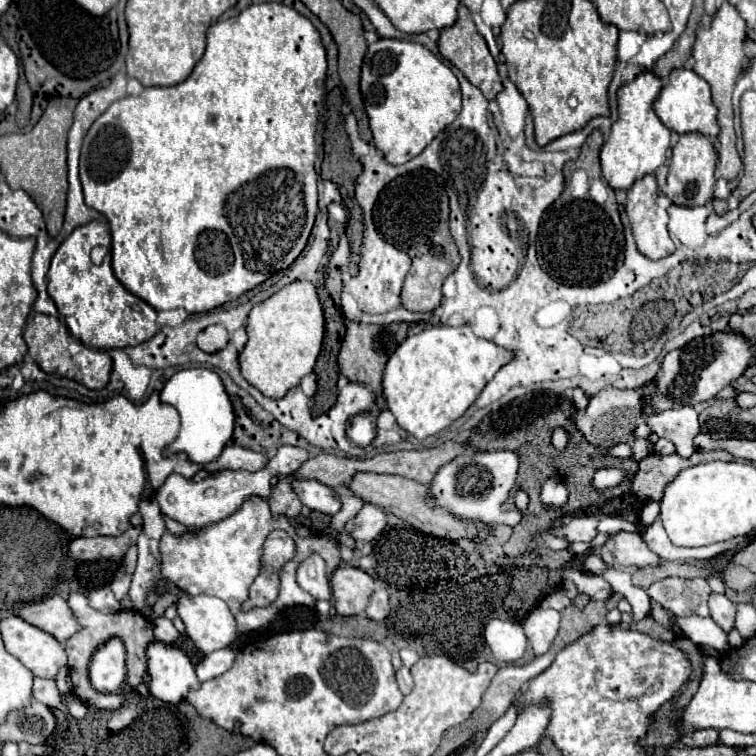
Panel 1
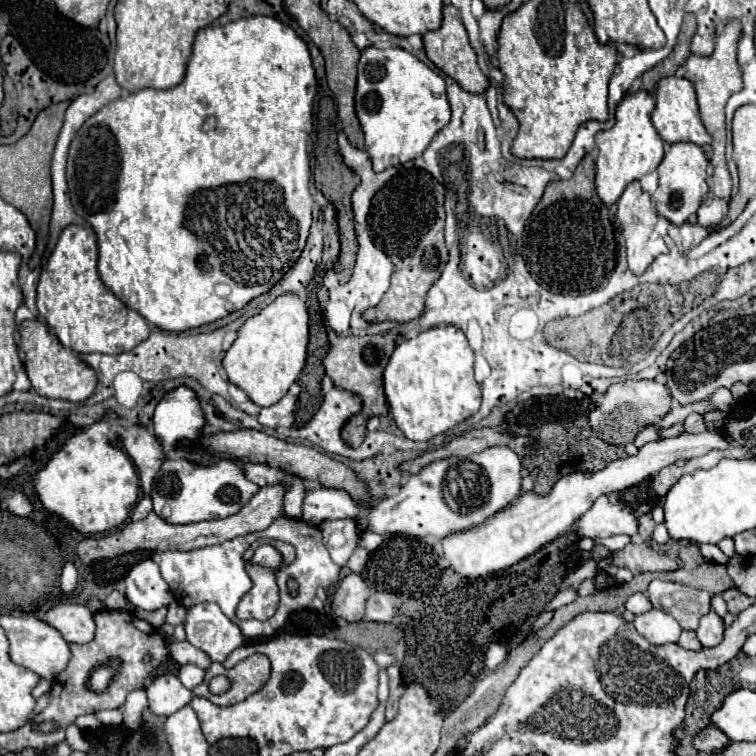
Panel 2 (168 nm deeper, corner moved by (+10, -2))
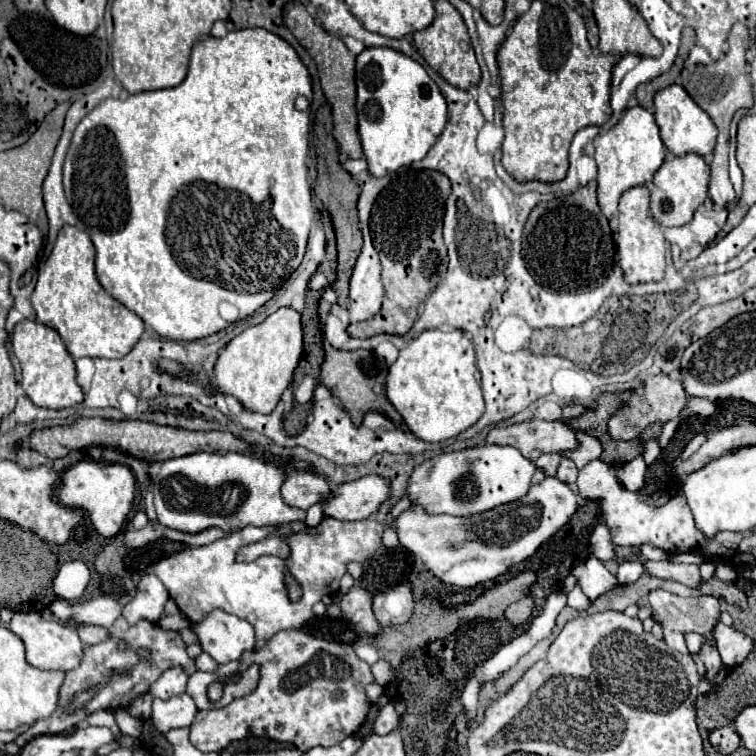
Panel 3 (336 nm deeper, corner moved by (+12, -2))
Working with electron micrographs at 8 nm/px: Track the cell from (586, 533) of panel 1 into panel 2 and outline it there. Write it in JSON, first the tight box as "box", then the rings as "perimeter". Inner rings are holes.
{"box":[574,495,638,537],"perimeter":[[[602,495],[596,503],[578,519],[574,529],[582,537],[612,537],[612,535],[638,535],[636,513],[622,503],[616,495]]]}

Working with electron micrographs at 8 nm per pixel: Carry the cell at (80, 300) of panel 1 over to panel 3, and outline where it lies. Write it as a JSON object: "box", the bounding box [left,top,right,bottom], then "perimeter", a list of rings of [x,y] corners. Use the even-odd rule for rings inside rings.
{"box":[32,225,144,357],"perimeter":[[[64,225],[58,233],[56,245],[38,275],[38,283],[32,293],[32,307],[37,321],[52,327],[62,337],[66,349],[76,357],[124,357],[142,337],[144,321],[110,297],[96,279],[94,273],[94,245],[90,237]]]}

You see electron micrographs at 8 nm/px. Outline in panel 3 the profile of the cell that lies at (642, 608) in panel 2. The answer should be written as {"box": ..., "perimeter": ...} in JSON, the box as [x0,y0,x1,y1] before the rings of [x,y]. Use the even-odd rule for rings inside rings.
{"box":[684,633,714,653],"perimeter":[[[688,633],[688,635],[684,635],[684,639],[686,639],[686,645],[688,645],[688,651],[690,651],[690,653],[698,653],[698,651],[700,651],[700,645],[704,643],[704,639],[708,639],[710,643],[714,643],[712,637],[696,635],[696,633]]]}

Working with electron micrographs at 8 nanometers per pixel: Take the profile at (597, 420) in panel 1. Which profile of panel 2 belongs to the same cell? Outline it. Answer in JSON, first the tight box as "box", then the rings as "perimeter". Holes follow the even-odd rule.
{"box":[590,379,672,445],"perimeter":[[[640,379],[640,381],[622,381],[612,385],[598,407],[590,413],[590,427],[598,439],[610,445],[626,445],[636,439],[636,435],[646,427],[654,425],[670,411],[672,395],[666,385],[654,379]]]}

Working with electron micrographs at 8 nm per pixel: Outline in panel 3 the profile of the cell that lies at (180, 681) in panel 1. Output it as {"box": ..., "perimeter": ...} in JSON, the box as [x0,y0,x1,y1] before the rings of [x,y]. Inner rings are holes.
{"box":[152,693,196,733],"perimeter":[[[188,693],[174,695],[172,699],[152,701],[152,723],[160,733],[176,727],[188,727],[196,715],[196,705]]]}

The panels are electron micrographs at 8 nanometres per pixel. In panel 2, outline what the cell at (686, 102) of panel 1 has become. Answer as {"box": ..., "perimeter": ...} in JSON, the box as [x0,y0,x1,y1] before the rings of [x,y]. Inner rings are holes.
{"box":[652,77,712,147],"perimeter":[[[666,77],[658,83],[656,109],[652,113],[652,123],[654,123],[656,131],[660,133],[660,137],[670,145],[680,143],[680,141],[688,141],[688,143],[702,147],[702,145],[708,145],[712,141],[712,137],[708,135],[708,131],[700,119],[694,85],[684,77]]]}

